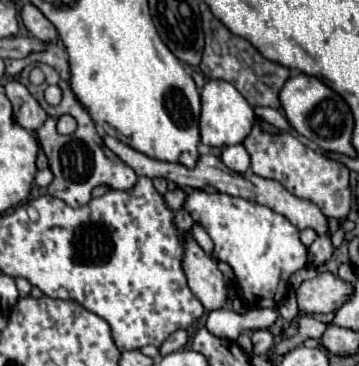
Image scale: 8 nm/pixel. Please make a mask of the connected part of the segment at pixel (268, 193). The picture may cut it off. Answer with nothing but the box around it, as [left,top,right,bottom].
[103,136,329,234]

